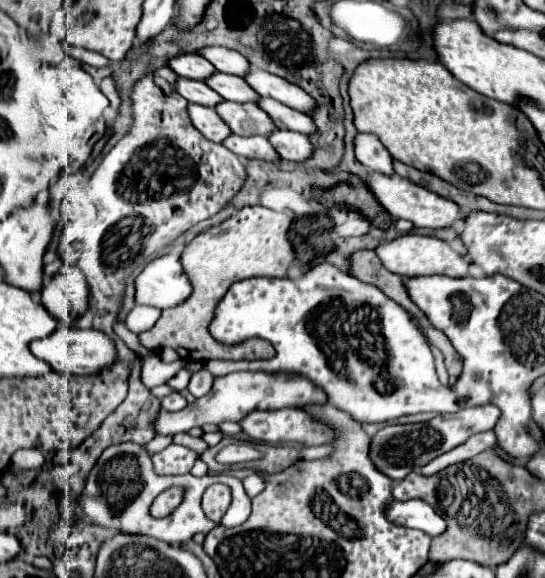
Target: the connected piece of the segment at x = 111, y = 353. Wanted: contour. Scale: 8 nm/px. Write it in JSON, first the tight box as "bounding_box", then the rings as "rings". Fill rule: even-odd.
{"bounding_box":[31,325,117,375],"rings":[[[61,325],[47,339],[39,339],[39,341],[31,343],[31,353],[37,359],[43,359],[45,363],[49,363],[53,371],[73,373],[73,375],[97,373],[117,359],[115,345],[105,333],[101,333],[97,329],[75,329],[69,325]]]}

